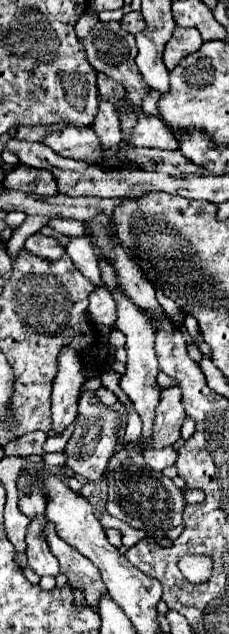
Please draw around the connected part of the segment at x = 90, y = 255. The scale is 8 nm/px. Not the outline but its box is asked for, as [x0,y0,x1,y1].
[67,237,105,287]

